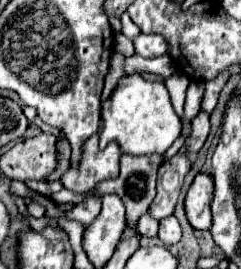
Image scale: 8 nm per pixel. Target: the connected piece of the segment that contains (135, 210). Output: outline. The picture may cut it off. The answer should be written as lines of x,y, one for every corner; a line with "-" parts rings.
164,154
130,156
120,158
120,176
100,182
98,194
118,194
126,206
126,218
136,222
156,196
156,172
164,162

